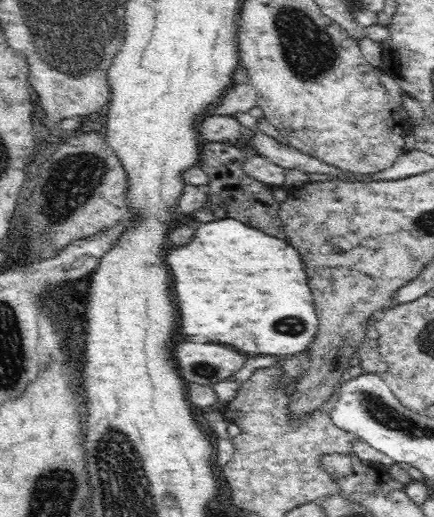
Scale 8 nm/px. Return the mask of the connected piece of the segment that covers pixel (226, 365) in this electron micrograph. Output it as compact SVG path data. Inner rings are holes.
M180 342L174 346L174 362L184 381L204 386L229 380L244 366L244 356L216 344Z

